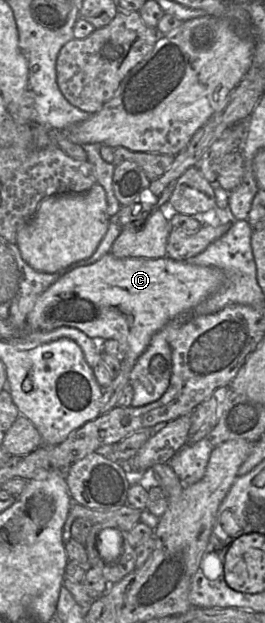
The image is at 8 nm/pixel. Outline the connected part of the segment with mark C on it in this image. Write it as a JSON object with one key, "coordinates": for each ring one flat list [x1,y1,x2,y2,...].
{"coordinates":[[108,252,93,264,77,267,65,273,45,290,28,314,26,327,28,331,50,331,63,326,72,327,97,342,114,339,120,343,124,359,119,374,108,388,103,389,102,415,117,406,118,398,129,382,134,364,147,348,152,336,174,318,199,305,221,285,222,275,213,267,194,265,167,256,159,259,118,258]]}

